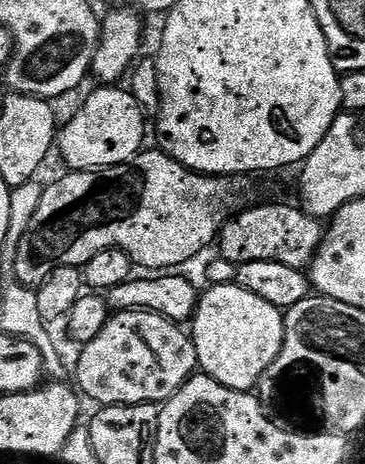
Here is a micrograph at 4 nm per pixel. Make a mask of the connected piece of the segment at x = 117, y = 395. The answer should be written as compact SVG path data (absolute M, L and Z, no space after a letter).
M117 311L108 318L106 325L93 337L93 341L82 344L79 360L75 363L75 379L78 390L88 395L93 402L103 407L120 407L153 403L162 405L182 389L184 383L196 374L199 358L195 342L180 324L148 311Z

